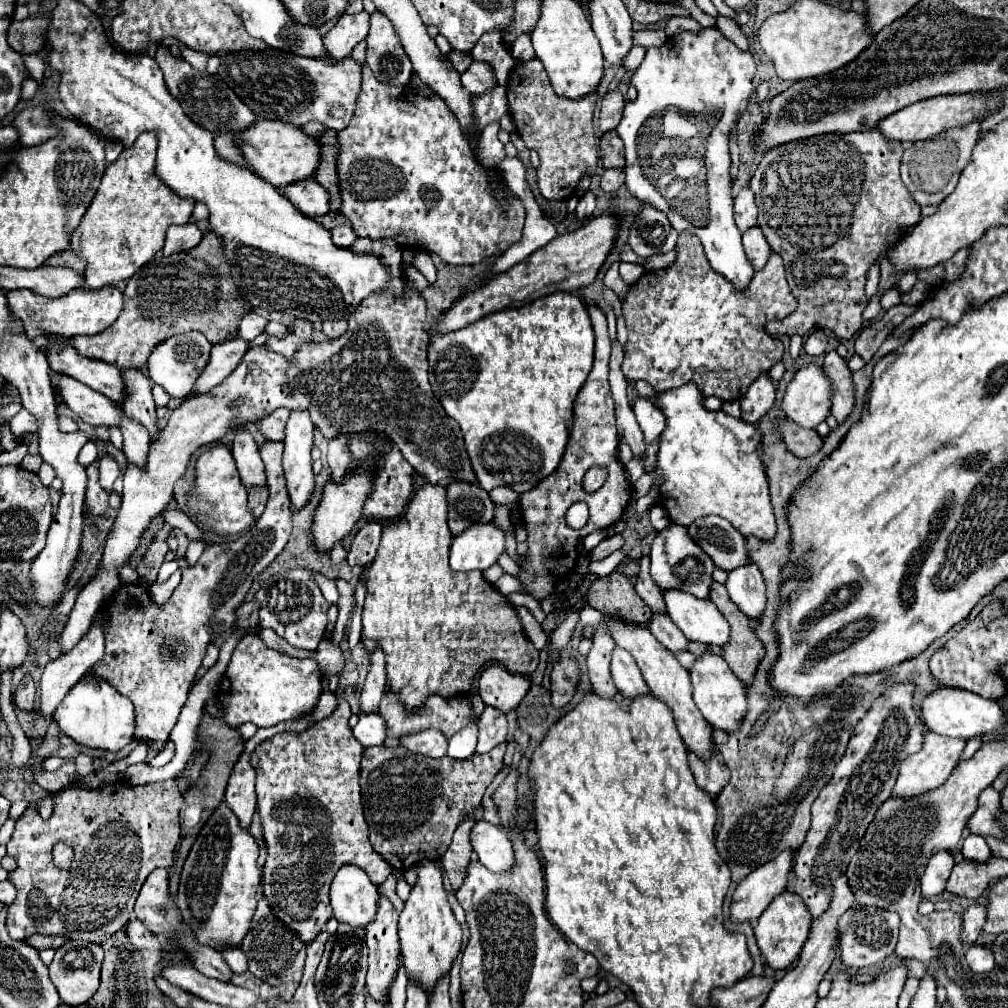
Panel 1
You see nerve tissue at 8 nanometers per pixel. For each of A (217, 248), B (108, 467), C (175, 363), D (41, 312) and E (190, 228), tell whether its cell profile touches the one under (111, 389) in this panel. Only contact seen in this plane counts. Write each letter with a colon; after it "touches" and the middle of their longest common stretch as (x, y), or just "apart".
A: touches (93, 357)
B: apart
C: apart
D: touches (58, 335)
E: apart

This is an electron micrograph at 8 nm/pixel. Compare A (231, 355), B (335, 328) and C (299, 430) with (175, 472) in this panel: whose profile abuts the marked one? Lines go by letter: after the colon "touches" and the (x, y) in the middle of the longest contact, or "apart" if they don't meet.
A: touches (224, 378)
B: touches (343, 333)
C: touches (309, 416)

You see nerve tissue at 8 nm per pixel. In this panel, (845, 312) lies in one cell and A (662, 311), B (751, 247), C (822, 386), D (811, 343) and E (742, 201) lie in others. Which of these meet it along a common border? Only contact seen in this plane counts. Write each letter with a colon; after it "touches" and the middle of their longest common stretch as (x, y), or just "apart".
A: touches (791, 294)
B: touches (764, 238)
C: apart
D: touches (818, 328)
E: touches (755, 204)

